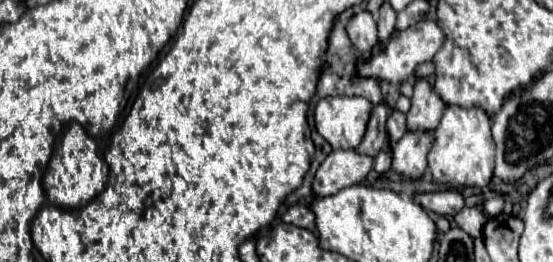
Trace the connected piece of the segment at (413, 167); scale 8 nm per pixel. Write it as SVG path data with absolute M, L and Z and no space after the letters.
M407 132L399 142L391 142L393 162L391 170L401 176L419 180L427 170L427 152L431 148L429 132Z

